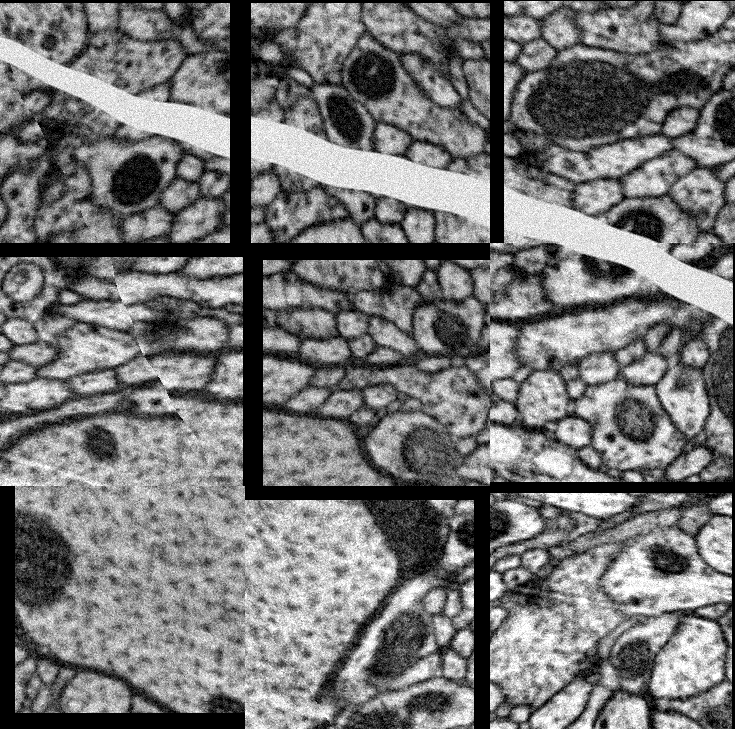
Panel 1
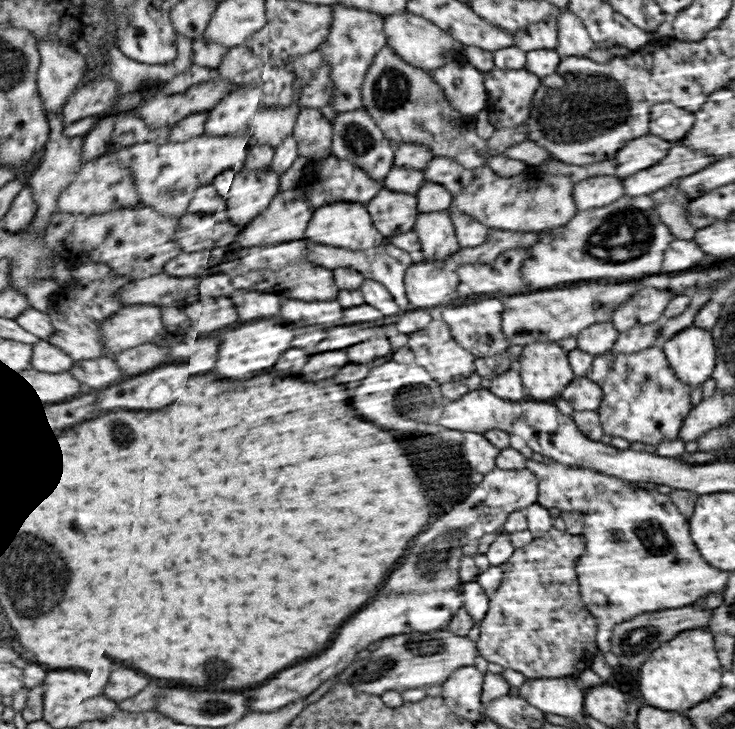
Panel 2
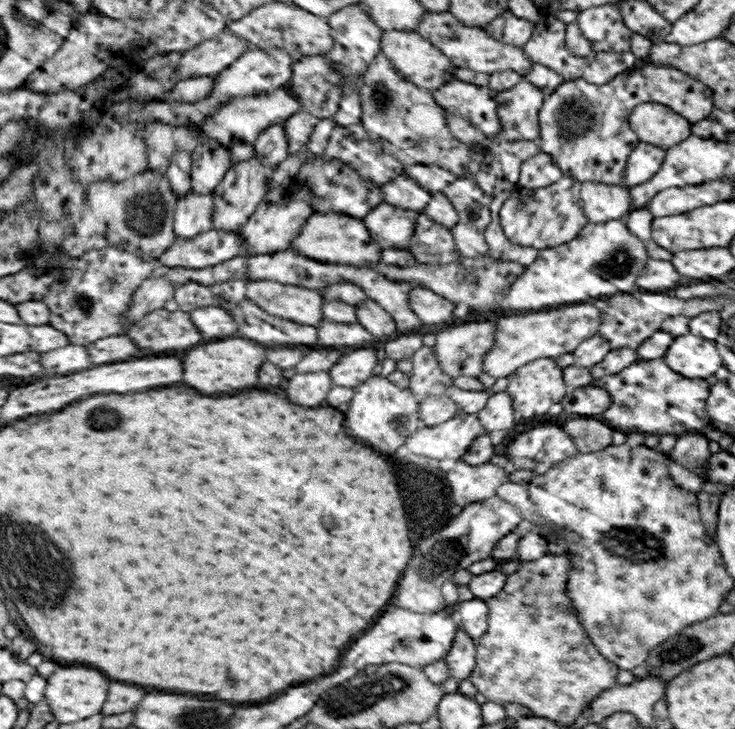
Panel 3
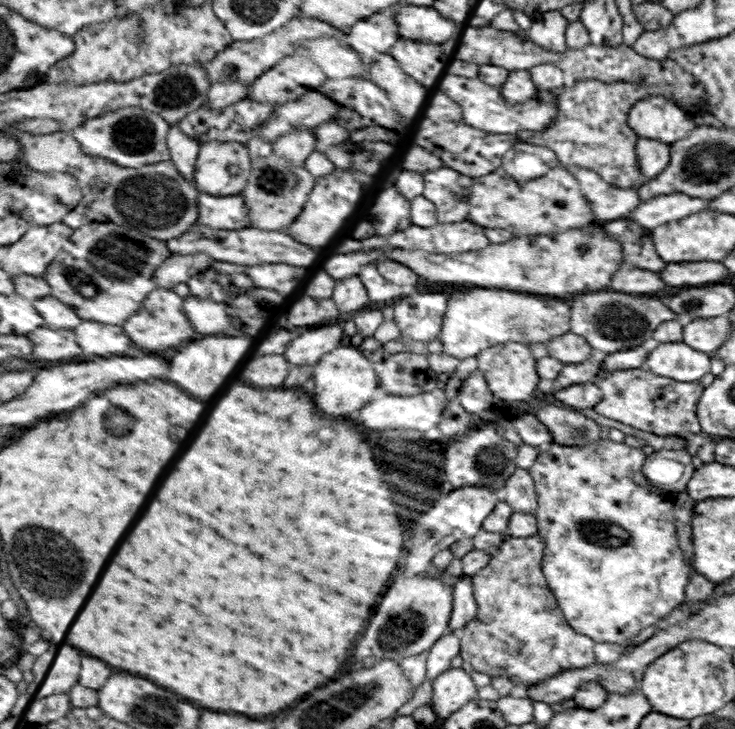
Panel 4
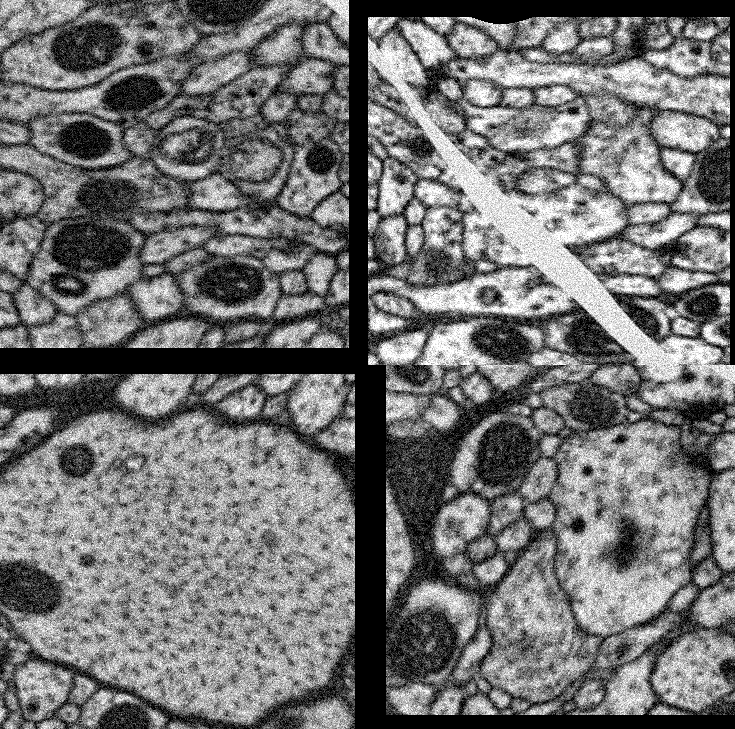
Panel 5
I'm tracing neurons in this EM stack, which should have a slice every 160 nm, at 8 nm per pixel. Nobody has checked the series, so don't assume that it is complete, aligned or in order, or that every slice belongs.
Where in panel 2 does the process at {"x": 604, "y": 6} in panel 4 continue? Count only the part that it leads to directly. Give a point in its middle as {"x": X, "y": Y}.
{"x": 603, "y": 25}

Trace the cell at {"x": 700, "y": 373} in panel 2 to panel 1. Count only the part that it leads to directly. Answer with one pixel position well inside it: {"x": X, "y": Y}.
{"x": 682, "y": 393}

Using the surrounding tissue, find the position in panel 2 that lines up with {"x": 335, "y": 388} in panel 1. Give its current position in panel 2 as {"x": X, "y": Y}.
{"x": 331, "y": 348}

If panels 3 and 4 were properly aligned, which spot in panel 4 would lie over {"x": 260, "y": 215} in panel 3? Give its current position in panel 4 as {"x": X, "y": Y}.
{"x": 287, "y": 224}

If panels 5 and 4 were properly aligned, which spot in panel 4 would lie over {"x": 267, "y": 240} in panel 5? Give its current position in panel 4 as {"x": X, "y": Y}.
{"x": 289, "y": 268}

